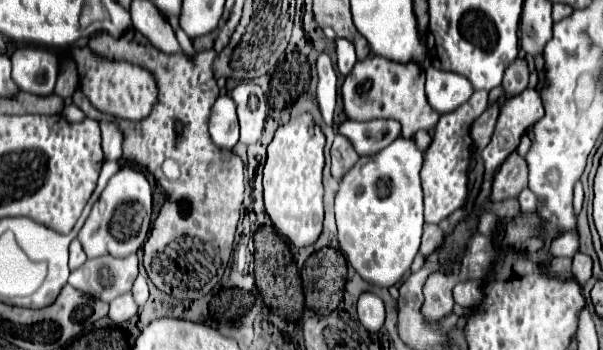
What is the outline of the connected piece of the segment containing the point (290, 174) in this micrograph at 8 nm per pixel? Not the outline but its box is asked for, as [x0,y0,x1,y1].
[264,114,324,248]

